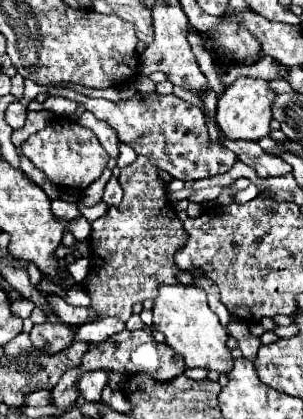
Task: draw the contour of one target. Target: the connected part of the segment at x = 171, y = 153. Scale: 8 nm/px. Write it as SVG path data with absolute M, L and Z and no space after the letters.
M50 87L50 95L62 95L72 101L80 101L86 105L88 111L92 111L100 121L106 121L110 127L116 129L118 139L126 145L130 145L138 155L144 155L162 171L168 171L172 177L178 177L182 181L190 179L202 179L212 177L218 173L226 173L234 163L236 155L228 149L220 149L210 143L208 129L204 121L204 113L186 103L184 99L160 93L136 93L130 99L122 101L108 101L108 99L90 99L70 89L56 89Z

